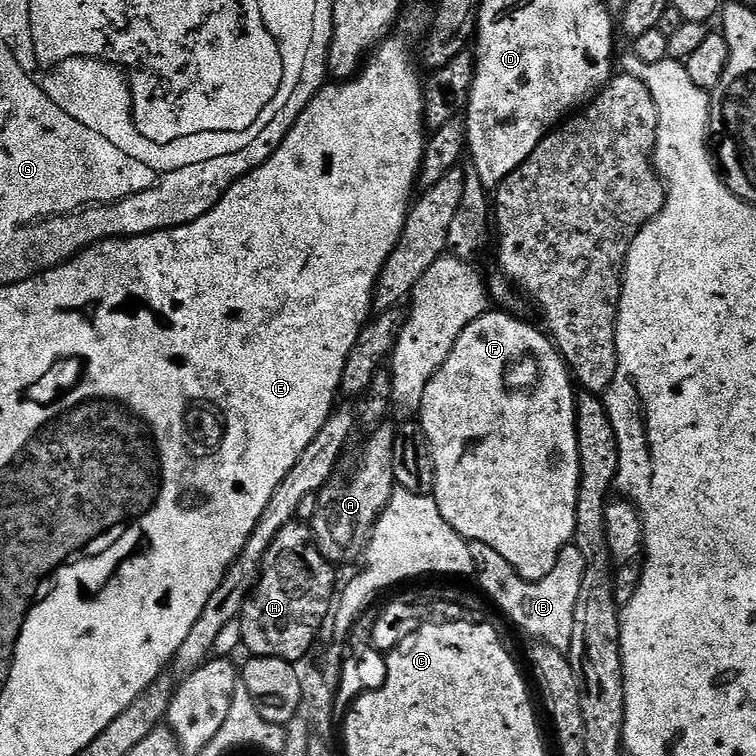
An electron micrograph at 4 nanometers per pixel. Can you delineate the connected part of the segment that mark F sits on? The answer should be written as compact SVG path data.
M485 310L480 317L454 342L454 350L450 350L450 358L442 362L442 366L430 378L426 390L422 394L418 422L424 428L428 443L432 446L432 461L436 467L436 486L434 499L442 510L442 518L450 522L459 536L471 542L477 540L502 554L506 562L523 580L541 580L554 570L560 552L573 543L576 534L576 507L580 490L580 442L576 429L576 398L577 389L574 387L574 376L565 359L560 355L560 349L543 331L539 332L532 324L519 320L519 315L508 310Z

